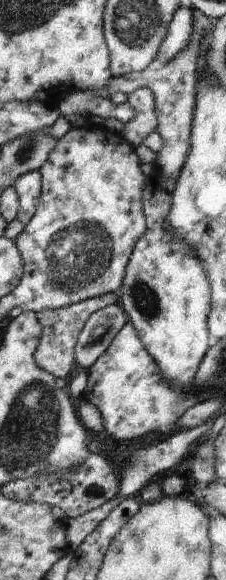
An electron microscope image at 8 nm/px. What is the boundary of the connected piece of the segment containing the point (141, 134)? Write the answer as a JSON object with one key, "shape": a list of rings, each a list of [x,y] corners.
{"shape":[[[140,88],[130,95],[127,101],[134,108],[134,120],[125,124],[120,133],[132,147],[137,148],[144,138],[158,128],[154,94],[148,88]]]}

